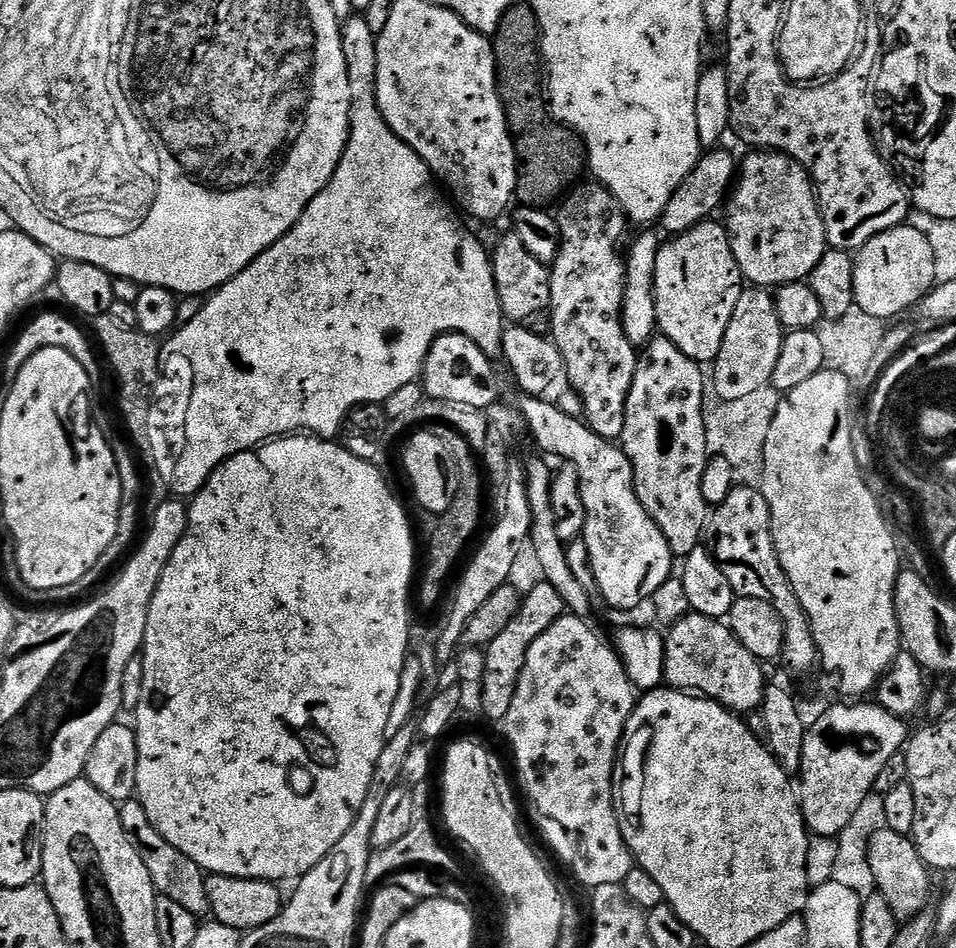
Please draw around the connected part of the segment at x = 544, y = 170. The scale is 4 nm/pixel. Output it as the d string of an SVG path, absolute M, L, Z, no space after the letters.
M517 2L502 18L494 36L494 47L500 101L508 116L508 129L516 142L520 170L516 200L530 208L547 209L552 206L548 204L555 205L586 172L584 142L572 129L552 119L546 103L546 80L542 75L540 24L527 3Z

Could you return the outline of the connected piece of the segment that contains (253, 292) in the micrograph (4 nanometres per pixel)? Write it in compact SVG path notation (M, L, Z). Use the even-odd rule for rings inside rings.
M354 14L350 19L343 21L341 25L343 34L342 48L346 57L346 68L351 84L350 94L350 134L348 135L348 145L342 154L342 162L338 162L338 170L334 170L334 178L330 178L330 182L322 190L322 194L318 194L318 198L314 198L314 202L310 202L310 206L306 206L306 210L302 214L302 218L295 226L288 231L277 244L271 244L261 256L257 256L252 264L246 266L246 270L242 270L242 274L238 274L230 282L223 284L221 288L217 288L203 301L201 313L189 325L177 327L171 333L170 343L174 350L178 350L191 358L192 365L195 365L197 374L197 387L195 403L192 404L192 413L188 420L188 437L190 437L190 447L188 453L185 454L184 460L181 461L180 468L176 471L176 485L170 491L171 495L176 498L191 498L202 490L202 486L210 478L210 474L214 474L214 470L226 463L232 456L237 456L243 452L251 452L254 448L259 448L261 444L267 444L270 440L278 440L285 436L293 434L311 434L319 436L321 440L335 441L341 435L344 427L344 421L355 408L359 408L362 404L379 404L383 405L394 394L398 394L398 390L402 390L402 386L410 386L417 383L421 379L424 363L430 354L430 350L434 346L434 342L440 336L446 336L449 332L460 332L466 338L470 338L477 344L487 356L493 358L499 357L502 353L502 338L504 337L504 329L506 321L504 311L502 310L502 302L498 298L498 286L494 278L494 270L492 269L492 258L489 249L484 249L484 244L456 217L457 209L446 199L445 193L438 187L437 181L434 179L431 170L426 166L426 162L422 162L422 158L410 146L406 146L406 142L402 142L402 138L398 138L398 134L394 134L394 130L390 130L390 126L386 122L386 118L382 118L382 110L378 106L378 98L376 97L376 79L378 78L378 46L376 45L377 32L370 30L369 23L366 18L360 14Z

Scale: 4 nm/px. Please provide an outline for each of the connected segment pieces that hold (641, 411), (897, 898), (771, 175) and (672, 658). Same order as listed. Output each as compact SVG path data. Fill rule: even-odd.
M654 335L636 361L634 382L626 398L626 426L618 437L632 467L638 502L642 502L648 517L660 527L676 558L689 556L702 544L710 519L710 506L706 498L702 498L702 474L710 459L704 425L704 384L706 388L706 372L701 365L686 358L686 354L682 354L682 350L678 350L678 346L664 335Z
M885 828L870 838L868 848L869 866L874 874L876 892L886 902L890 902L890 910L894 910L897 921L914 920L919 912L929 907L928 895L932 892L930 869L922 862L916 849L916 843L894 830Z
M756 150L748 155L752 156L746 157L739 165L738 179L731 189L730 199L726 204L728 237L740 272L749 285L765 290L775 290L781 284L807 281L814 266L818 266L818 262L822 262L824 253L829 251L828 235L824 229L820 204L816 201L812 177L798 161L791 160L789 156L783 156L780 152Z
M689 614L667 629L664 642L664 678L667 687L715 700L723 708L737 714L752 714L764 703L766 679L764 680L764 672L760 668L763 668L761 661L750 654L750 650L746 650L746 646L738 642L731 627L720 620Z

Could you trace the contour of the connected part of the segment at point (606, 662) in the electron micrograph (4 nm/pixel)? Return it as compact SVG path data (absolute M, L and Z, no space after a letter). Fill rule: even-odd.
M565 614L563 616L559 616L554 622L554 626L550 626L550 630L546 630L541 636L538 638L534 638L534 646L530 646L530 650L526 654L526 666L522 666L522 678L518 678L518 690L514 690L514 702L510 702L510 710L506 715L504 715L502 721L502 727L504 727L504 736L508 739L508 744L512 747L512 752L516 755L516 768L520 771L520 784L524 787L524 792L526 795L532 799L532 804L537 808L538 811L541 812L542 815L545 816L546 819L549 820L550 823L553 824L554 827L557 828L558 831L552 836L552 848L554 851L560 855L560 860L565 864L566 867L569 868L570 871L573 872L574 875L577 876L578 879L581 880L582 883L585 884L588 888L608 888L611 884L616 884L616 886L623 885L624 879L626 878L626 874L630 874L630 870L634 867L634 861L632 859L632 851L628 848L628 843L624 841L624 835L622 834L622 830L620 829L620 821L621 817L618 815L618 796L614 791L614 777L618 772L618 757L622 751L622 741L624 739L624 728L628 725L628 719L630 718L630 714L636 708L638 703L638 689L630 682L630 678L626 674L626 670L624 669L624 663L620 661L620 655L616 653L615 647L611 643L608 644L603 640L602 637L599 636L598 633L595 632L594 629L588 625L589 621L582 616L573 616L571 614Z

